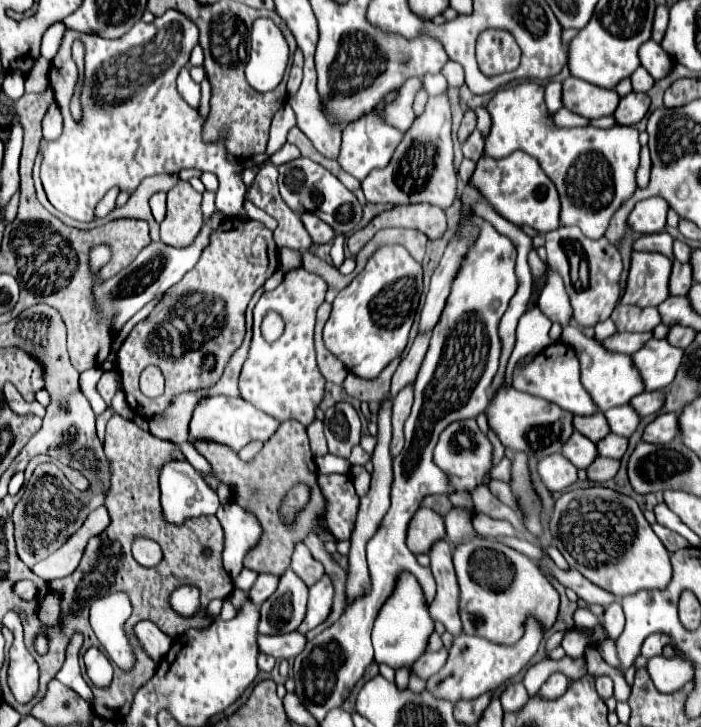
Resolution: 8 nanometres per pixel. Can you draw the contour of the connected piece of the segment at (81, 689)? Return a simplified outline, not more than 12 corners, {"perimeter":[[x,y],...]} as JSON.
{"perimeter":[[74,634],[66,662],[56,678],[92,702],[92,690],[80,674],[78,650],[82,636]]}

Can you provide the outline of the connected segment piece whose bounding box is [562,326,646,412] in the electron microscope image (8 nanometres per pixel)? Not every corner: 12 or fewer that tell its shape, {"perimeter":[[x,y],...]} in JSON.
{"perimeter":[[576,326],[582,384],[600,412],[630,404],[644,380],[626,354],[612,352]]}

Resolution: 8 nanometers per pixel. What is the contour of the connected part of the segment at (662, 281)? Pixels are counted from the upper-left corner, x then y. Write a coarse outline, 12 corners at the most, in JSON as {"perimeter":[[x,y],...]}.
{"perimeter":[[634,252],[622,304],[660,306],[672,260]]}

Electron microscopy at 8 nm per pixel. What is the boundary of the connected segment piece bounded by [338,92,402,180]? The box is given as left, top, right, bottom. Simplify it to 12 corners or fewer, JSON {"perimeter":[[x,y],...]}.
{"perimeter":[[388,94],[344,128],[338,162],[364,180],[390,162],[402,132],[382,122]]}

